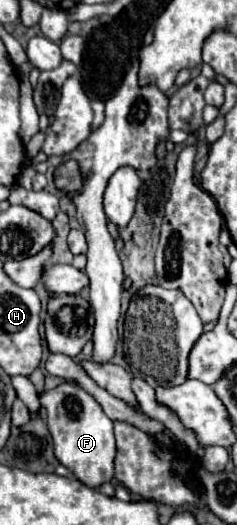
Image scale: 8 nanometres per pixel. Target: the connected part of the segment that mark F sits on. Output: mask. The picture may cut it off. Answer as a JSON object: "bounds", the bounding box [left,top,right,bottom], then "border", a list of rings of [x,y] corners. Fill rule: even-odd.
{"bounds":[41,383,115,489],"border":[[[61,383],[59,387],[41,393],[41,405],[47,413],[47,427],[53,437],[53,451],[81,483],[99,489],[115,475],[115,437],[113,421],[103,413],[101,405],[85,393],[77,383]]]}

